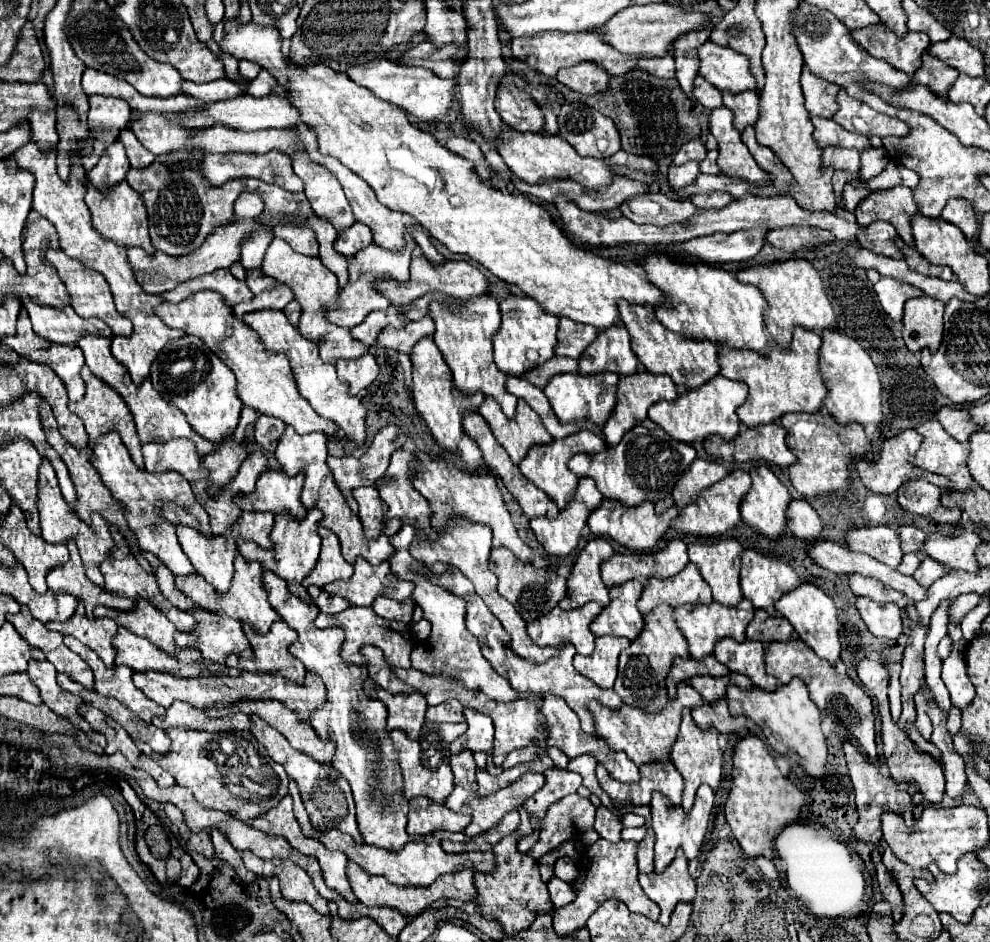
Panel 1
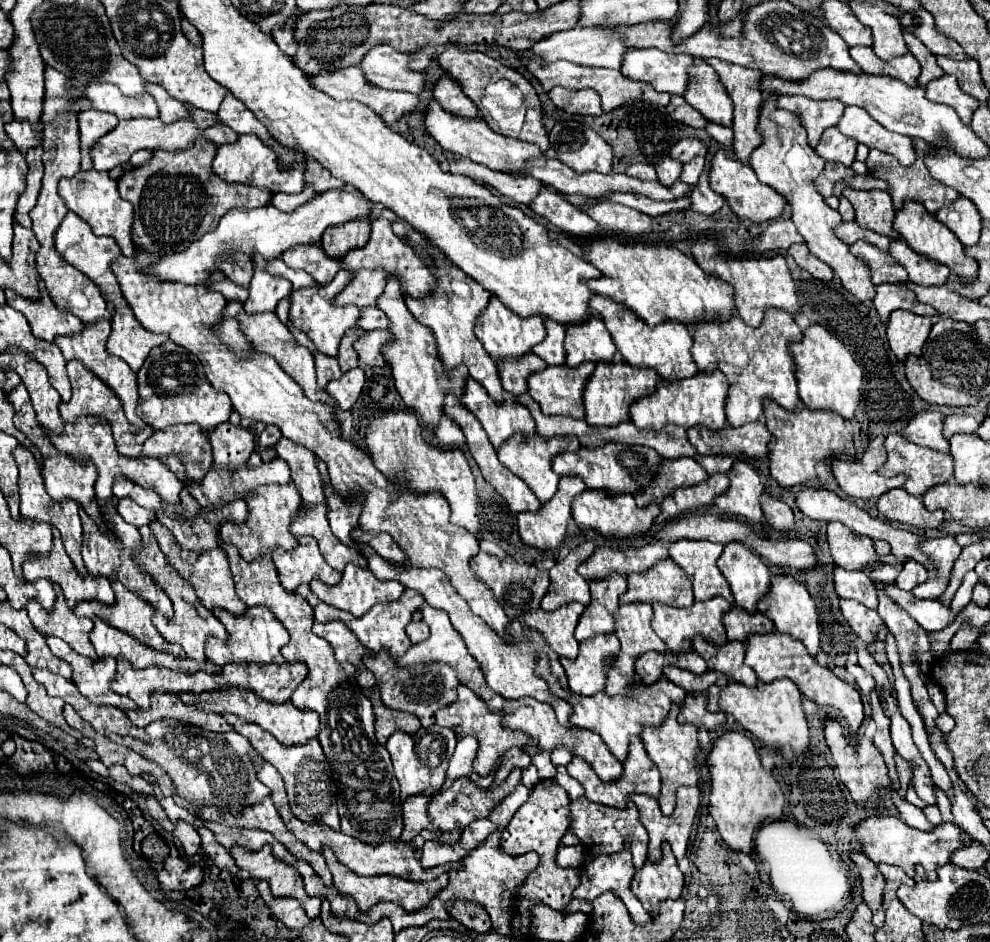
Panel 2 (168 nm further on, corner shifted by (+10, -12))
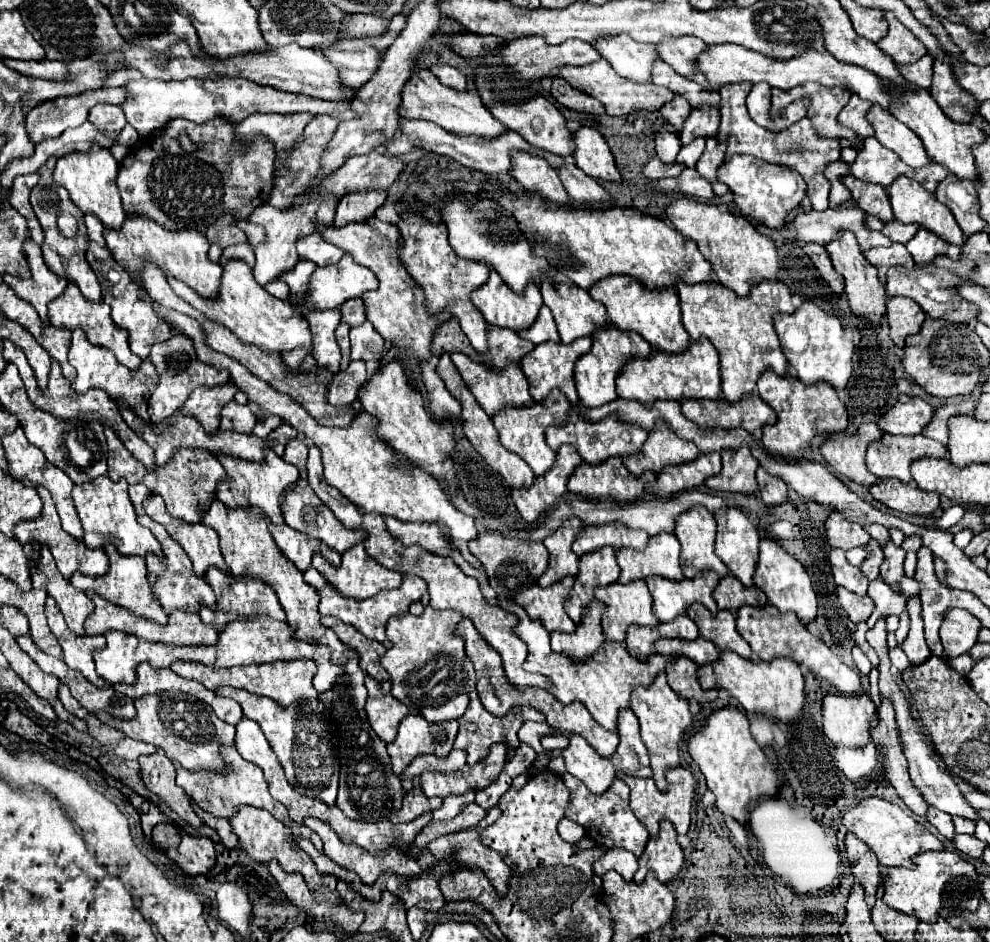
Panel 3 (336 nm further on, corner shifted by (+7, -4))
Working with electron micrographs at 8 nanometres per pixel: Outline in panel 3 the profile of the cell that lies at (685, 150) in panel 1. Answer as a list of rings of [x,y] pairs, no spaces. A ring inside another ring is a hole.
[[[701,105],[701,107],[693,107],[691,115],[687,117],[683,131],[679,135],[683,145],[689,145],[693,139],[697,137],[711,137],[717,135],[719,129],[719,109],[711,107],[711,105]]]

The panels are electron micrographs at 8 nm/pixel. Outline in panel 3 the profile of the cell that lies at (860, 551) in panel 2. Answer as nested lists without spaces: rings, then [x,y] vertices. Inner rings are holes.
[[[833,511],[829,519],[825,521],[825,531],[827,531],[827,541],[831,547],[839,549],[853,549],[853,547],[863,547],[871,537],[869,533],[857,525],[847,521],[841,513]]]

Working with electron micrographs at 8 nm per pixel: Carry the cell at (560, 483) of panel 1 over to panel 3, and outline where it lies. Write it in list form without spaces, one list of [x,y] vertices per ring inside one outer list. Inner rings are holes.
[[[553,389],[553,393],[549,393],[549,401],[533,403],[533,407],[529,409],[505,409],[505,413],[497,413],[497,417],[491,417],[491,419],[493,419],[495,429],[501,435],[503,447],[517,453],[533,469],[535,475],[543,475],[555,461],[555,451],[549,449],[545,441],[545,429],[551,425],[555,427],[565,425],[569,409],[571,409],[569,401],[565,401],[565,397],[561,397],[561,393]]]

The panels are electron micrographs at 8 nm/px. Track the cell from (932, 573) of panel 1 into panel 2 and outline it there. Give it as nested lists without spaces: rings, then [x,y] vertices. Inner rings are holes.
[[[910,559],[910,561],[906,561],[906,563],[904,563],[904,569],[902,569],[902,573],[898,575],[896,585],[898,585],[900,589],[912,591],[916,585],[920,585],[922,581],[926,581],[926,577],[928,577],[926,567],[924,567],[924,565],[920,565],[918,561]]]

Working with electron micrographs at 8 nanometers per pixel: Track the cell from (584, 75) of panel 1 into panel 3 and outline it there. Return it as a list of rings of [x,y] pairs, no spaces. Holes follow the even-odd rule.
[[[553,79],[553,85],[551,85],[551,95],[567,109],[573,109],[573,111],[583,111],[583,113],[593,113],[593,115],[601,115],[605,113],[605,107],[601,105],[601,101],[573,89],[565,79]]]

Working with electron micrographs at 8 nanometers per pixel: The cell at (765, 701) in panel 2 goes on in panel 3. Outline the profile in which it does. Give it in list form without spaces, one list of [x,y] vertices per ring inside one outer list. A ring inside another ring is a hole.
[[[721,651],[719,659],[697,669],[697,679],[705,691],[709,689],[727,689],[747,713],[761,713],[767,717],[777,717],[781,721],[791,721],[799,717],[805,701],[803,693],[803,675],[795,661],[789,657],[775,657],[773,661],[745,659],[733,651]]]

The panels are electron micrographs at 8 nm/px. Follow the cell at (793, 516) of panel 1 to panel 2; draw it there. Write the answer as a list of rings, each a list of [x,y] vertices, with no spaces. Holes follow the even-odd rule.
[[[764,493],[760,499],[762,499],[760,503],[762,503],[764,517],[772,525],[772,529],[788,531],[788,529],[794,527],[794,513],[792,513],[792,509],[784,501],[774,499],[768,493]]]

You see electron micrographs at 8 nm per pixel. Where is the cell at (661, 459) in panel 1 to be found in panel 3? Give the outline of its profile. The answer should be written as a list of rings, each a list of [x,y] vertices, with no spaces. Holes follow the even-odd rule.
[[[573,405],[571,413],[569,413],[569,425],[561,425],[561,429],[547,429],[545,439],[547,439],[547,445],[555,451],[563,443],[575,445],[577,453],[583,457],[585,463],[597,465],[609,457],[625,457],[625,455],[637,453],[641,449],[641,445],[645,443],[647,435],[649,433],[645,433],[645,429],[641,429],[639,425],[629,425],[625,421],[617,421],[617,417],[613,417],[613,415],[609,415],[607,419],[601,419],[601,421],[585,421],[583,407]]]

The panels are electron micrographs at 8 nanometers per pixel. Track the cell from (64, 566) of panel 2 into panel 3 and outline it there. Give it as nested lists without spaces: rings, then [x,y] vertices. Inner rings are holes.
[[[37,487],[37,493],[43,501],[43,511],[41,511],[41,517],[37,517],[37,521],[21,521],[21,525],[17,525],[17,529],[13,529],[13,535],[25,545],[25,543],[45,543],[49,545],[55,561],[57,561],[57,567],[61,571],[61,575],[65,579],[71,579],[71,575],[75,571],[81,571],[85,575],[101,575],[109,569],[109,559],[105,555],[103,549],[89,549],[87,545],[83,545],[83,541],[77,541],[75,537],[69,537],[63,527],[61,527],[61,521],[59,521],[59,515],[57,515],[57,509],[51,501],[51,493],[45,489],[45,487]]]

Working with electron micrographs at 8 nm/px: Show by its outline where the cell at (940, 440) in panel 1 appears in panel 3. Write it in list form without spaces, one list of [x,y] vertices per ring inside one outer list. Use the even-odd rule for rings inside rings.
[[[883,433],[879,441],[871,441],[865,459],[875,477],[897,477],[903,483],[911,483],[911,461],[921,457],[947,457],[947,447],[923,435],[907,437]]]

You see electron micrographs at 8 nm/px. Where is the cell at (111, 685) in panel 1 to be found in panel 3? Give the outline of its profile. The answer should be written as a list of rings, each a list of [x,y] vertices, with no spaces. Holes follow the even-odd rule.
[[[47,597],[45,615],[47,615],[53,635],[59,639],[59,645],[63,649],[63,661],[67,663],[67,667],[81,671],[97,687],[109,687],[109,683],[105,683],[97,675],[95,661],[93,661],[93,651],[105,645],[105,637],[103,635],[79,635],[77,637],[65,625],[65,619],[61,617],[61,611],[57,609],[57,603],[53,601],[53,597]]]

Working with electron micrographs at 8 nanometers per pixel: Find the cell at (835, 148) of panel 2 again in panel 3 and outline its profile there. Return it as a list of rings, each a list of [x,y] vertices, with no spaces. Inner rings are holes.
[[[851,95],[851,99],[849,99],[849,103],[845,105],[845,109],[839,113],[839,121],[845,125],[845,127],[849,127],[849,129],[853,129],[857,135],[861,135],[863,139],[865,137],[871,137],[873,135],[873,127],[869,127],[869,123],[867,123],[867,117],[865,117],[865,113],[871,109],[871,101],[861,101],[861,97],[857,97],[857,95]]]

